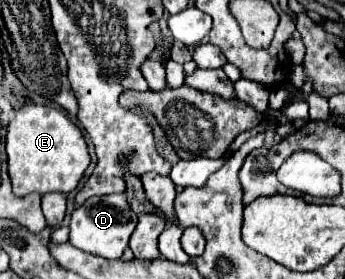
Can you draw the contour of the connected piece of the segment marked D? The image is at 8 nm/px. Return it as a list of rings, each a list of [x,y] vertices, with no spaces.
[[[123,193],[91,197],[89,201],[85,201],[81,207],[77,207],[71,213],[69,243],[87,251],[87,253],[105,257],[105,259],[121,259],[123,251],[129,245],[129,237],[131,237],[135,225],[137,225],[137,213],[133,213],[129,203],[125,201]]]

